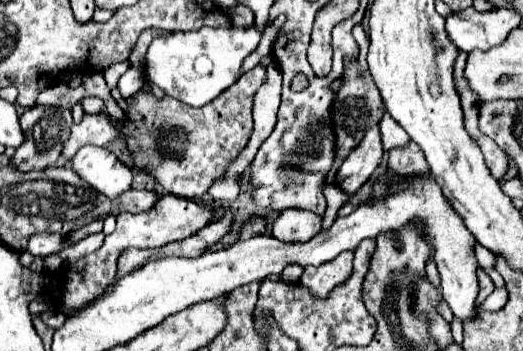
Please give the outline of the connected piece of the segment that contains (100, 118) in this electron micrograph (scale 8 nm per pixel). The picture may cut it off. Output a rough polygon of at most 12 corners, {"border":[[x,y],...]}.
{"border":[[85,114],[73,124],[61,154],[69,160],[87,144],[111,150],[131,162],[109,114]]}

